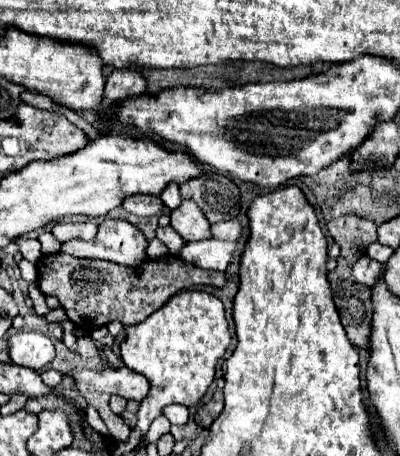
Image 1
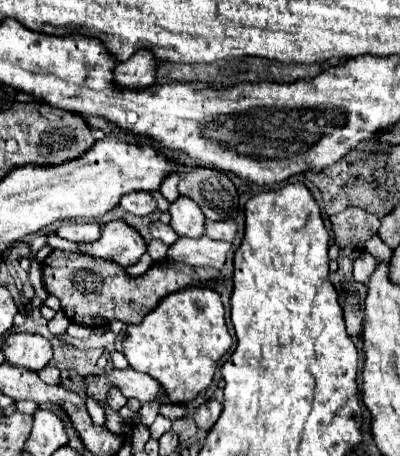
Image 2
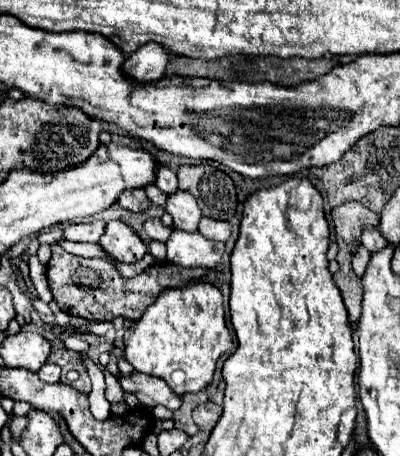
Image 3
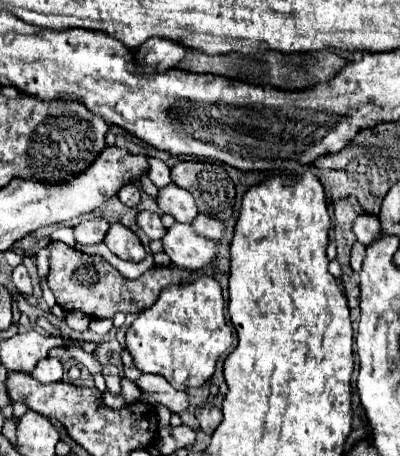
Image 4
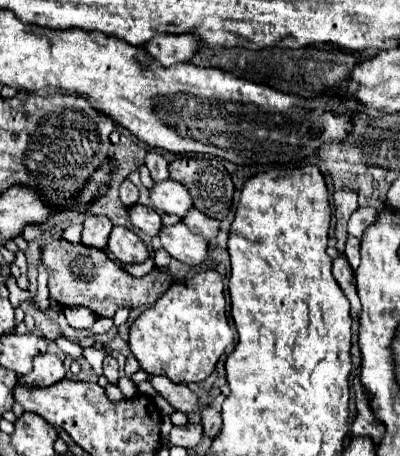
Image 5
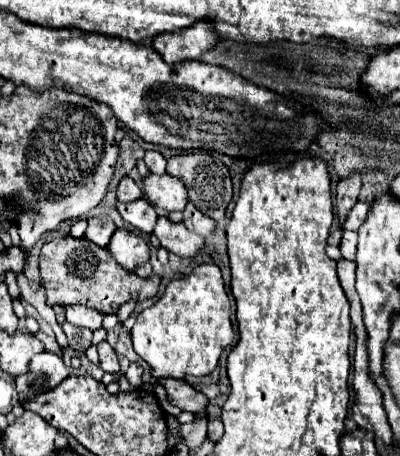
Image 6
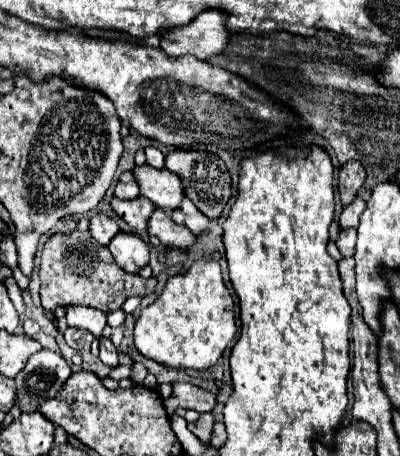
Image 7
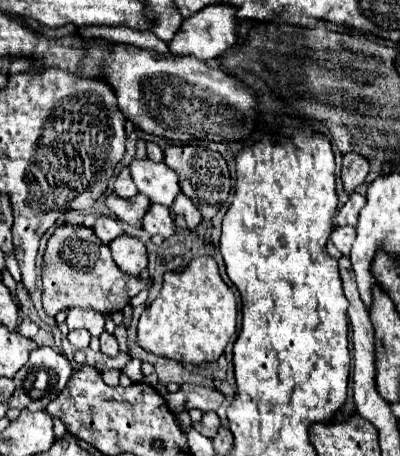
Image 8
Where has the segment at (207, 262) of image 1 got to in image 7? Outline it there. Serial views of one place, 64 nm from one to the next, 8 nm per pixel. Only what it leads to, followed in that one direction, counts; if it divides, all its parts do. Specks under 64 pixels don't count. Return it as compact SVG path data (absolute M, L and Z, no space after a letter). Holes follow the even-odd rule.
M158 208L154 210L152 220L148 222L148 232L156 236L162 242L162 246L168 246L168 248L190 250L196 242L196 236L184 224L176 224L172 218L168 218L164 210L158 210Z

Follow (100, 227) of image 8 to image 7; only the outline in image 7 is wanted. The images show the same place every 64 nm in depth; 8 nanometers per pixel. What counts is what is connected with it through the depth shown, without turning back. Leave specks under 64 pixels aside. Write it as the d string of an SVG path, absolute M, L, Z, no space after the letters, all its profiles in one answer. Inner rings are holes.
M96 214L90 218L90 236L100 242L102 246L108 246L108 242L120 232L118 224L108 218L106 214Z

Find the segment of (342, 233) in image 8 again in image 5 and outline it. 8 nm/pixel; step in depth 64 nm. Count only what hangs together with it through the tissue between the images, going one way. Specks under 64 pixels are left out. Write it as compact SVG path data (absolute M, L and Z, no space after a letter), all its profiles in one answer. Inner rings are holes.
M354 236L348 238L346 242L346 260L350 262L350 266L356 270L360 264L360 240L356 240Z

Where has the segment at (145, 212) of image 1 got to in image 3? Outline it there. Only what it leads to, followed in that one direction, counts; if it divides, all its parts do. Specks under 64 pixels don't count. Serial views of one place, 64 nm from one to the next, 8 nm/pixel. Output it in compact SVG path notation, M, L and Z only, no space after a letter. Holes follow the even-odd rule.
M136 188L136 190L122 192L118 204L130 212L144 212L150 206L150 200L142 188Z

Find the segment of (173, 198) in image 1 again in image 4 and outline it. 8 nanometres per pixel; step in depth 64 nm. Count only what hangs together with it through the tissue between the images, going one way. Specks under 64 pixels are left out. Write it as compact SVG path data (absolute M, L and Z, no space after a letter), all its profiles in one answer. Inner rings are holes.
M148 158L150 162L150 180L154 182L156 188L166 188L172 184L172 178L170 178L170 168L162 162L162 160L156 160L156 158Z

